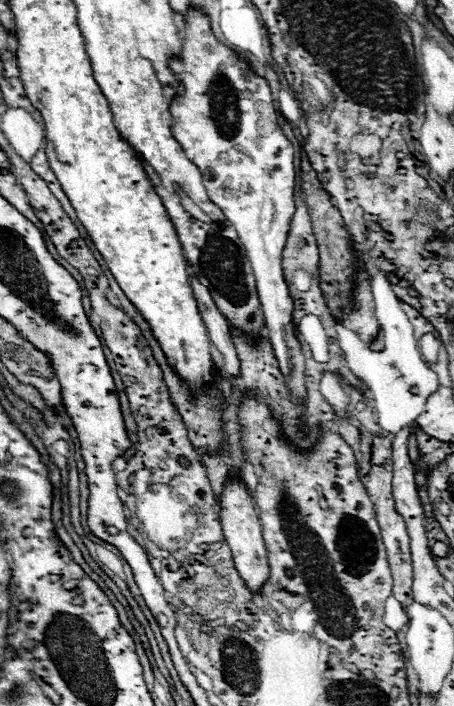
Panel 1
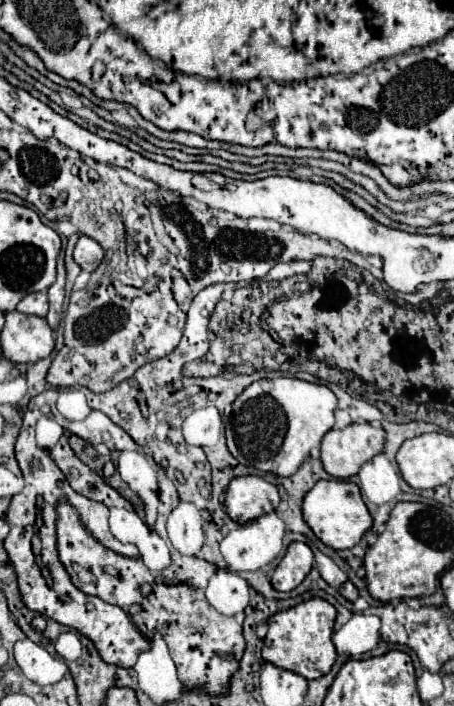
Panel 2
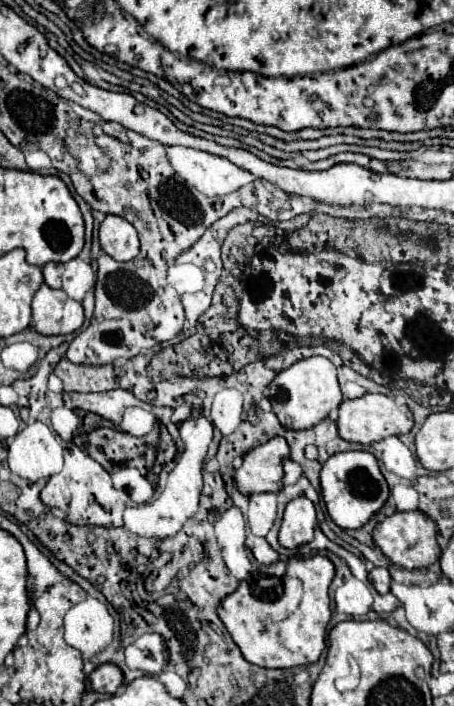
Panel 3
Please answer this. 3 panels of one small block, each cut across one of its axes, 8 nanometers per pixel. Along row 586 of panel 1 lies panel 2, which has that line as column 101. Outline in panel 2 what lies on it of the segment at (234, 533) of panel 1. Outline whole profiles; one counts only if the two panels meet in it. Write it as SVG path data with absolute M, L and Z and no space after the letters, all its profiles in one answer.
M80 236L80 238L78 238L78 244L76 244L76 248L74 248L74 262L76 262L82 270L94 272L94 270L100 266L102 258L104 258L104 250L100 248L98 242L94 242L94 240L88 238L88 236Z

